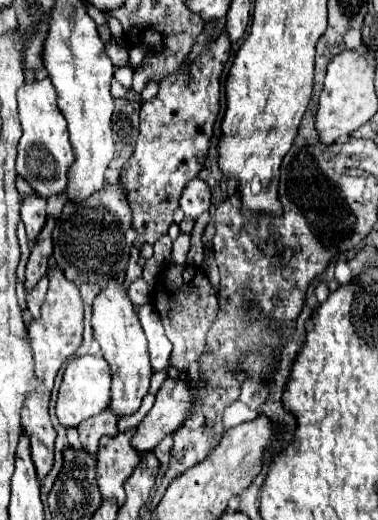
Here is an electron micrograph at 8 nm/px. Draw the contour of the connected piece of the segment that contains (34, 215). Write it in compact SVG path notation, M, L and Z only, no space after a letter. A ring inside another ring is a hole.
M27 196L27 198L23 198L21 220L25 224L29 242L35 244L41 228L45 226L45 220L47 220L47 216L45 216L45 198L41 198L41 196Z

